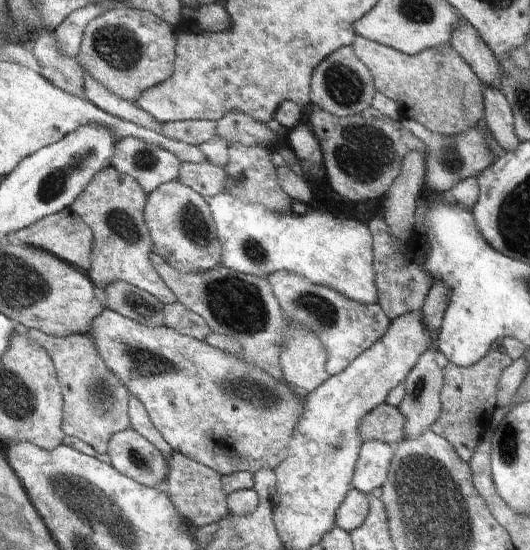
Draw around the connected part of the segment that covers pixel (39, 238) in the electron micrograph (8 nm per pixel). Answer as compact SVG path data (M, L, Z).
M69 208L51 214L50 217L38 219L38 222L16 232L16 236L25 245L47 250L81 271L88 272L91 267L93 232L82 218L76 216Z

